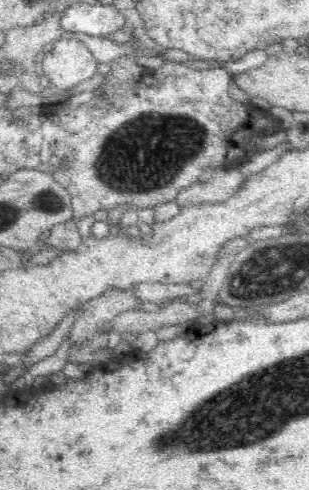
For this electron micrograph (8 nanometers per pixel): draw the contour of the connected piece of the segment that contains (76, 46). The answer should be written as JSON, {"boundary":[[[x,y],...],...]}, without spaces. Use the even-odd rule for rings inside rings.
{"boundary":[[[59,38],[45,51],[45,56],[40,62],[44,72],[43,84],[50,87],[50,91],[67,94],[69,88],[79,86],[81,82],[97,81],[97,61],[93,53],[81,42],[74,38]]]}

